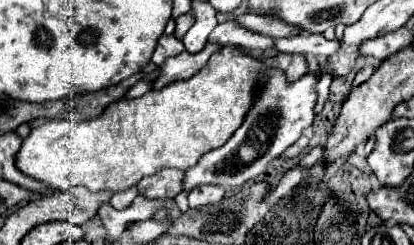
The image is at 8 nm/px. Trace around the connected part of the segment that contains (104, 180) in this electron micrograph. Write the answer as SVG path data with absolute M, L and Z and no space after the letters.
M226 45L210 57L208 65L202 71L198 71L194 77L186 81L176 81L158 91L148 91L138 99L120 99L110 107L106 107L106 111L100 117L82 123L66 119L46 121L44 125L32 129L30 135L22 141L16 165L20 167L22 173L58 191L68 191L70 187L82 185L88 187L90 191L112 191L112 193L124 191L136 185L142 177L156 175L164 167L176 167L180 171L186 171L204 153L226 143L226 139L230 139L230 135L242 125L246 111L250 111L254 103L256 90L261 83L261 72L268 68L286 71L286 77L292 83L294 79L300 79L308 71L304 55L278 53L276 57L258 60L248 51L242 51L240 47Z

